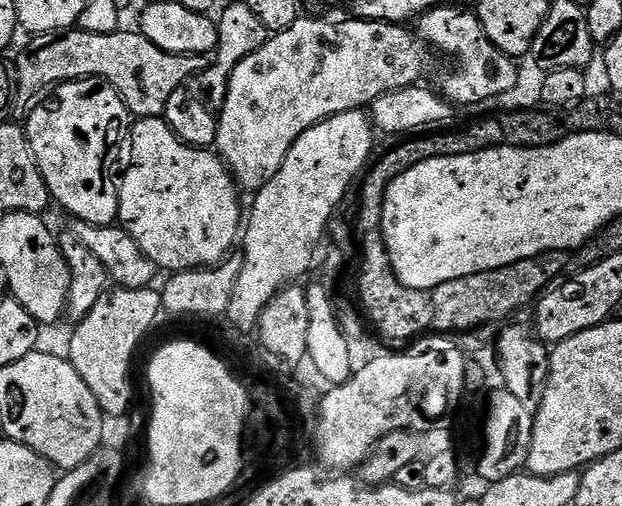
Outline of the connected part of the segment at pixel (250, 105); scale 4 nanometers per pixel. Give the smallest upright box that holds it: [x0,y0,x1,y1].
[214,16,433,191]

